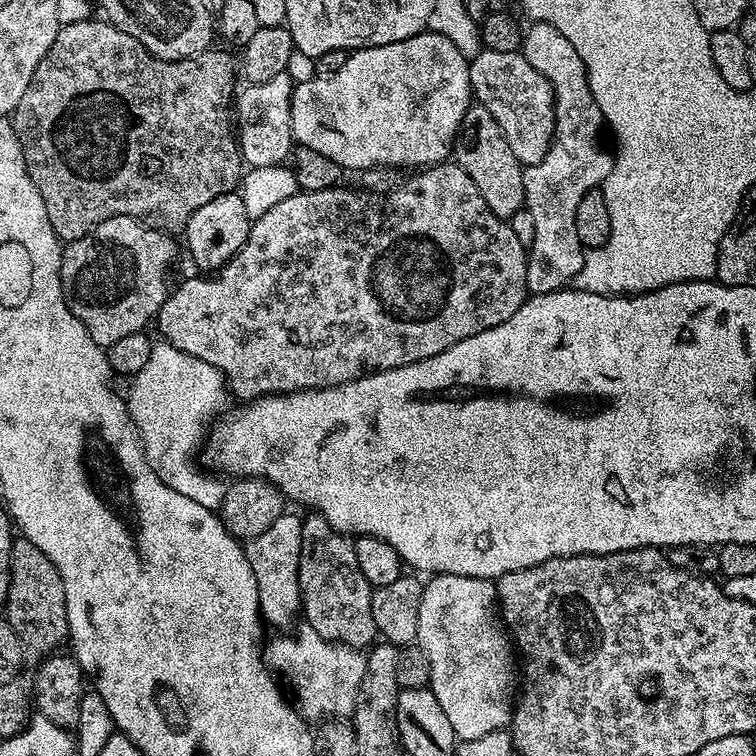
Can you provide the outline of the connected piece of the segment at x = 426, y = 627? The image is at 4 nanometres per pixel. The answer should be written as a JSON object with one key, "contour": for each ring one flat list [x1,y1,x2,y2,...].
{"contour":[[436,574,429,580,432,581,424,584,422,606,418,606,416,644,429,659,428,683,434,698,438,698,450,726,454,726,454,734,460,740,479,738,481,734,490,734,490,730,508,728,518,696,518,660,514,655,513,641,498,611,495,583,458,574]]}

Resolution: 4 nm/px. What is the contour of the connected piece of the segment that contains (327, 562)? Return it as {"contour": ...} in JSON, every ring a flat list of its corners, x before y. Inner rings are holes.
{"contour":[[308,516,303,519,298,570,303,619,328,641,365,649,375,641,378,634,373,620,374,589,366,582,358,567,355,541,347,533,330,526,324,516]]}

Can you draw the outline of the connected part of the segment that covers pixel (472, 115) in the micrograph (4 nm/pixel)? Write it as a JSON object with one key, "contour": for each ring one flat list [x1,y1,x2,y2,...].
{"contour":[[473,103,466,110,466,118,462,118,462,126,456,134,454,160,478,186,478,194,486,198,486,206,501,218,511,218,515,212,524,208,524,169,525,165,514,158,514,150,502,138,502,130,498,130,498,122,494,122,490,110,486,106]]}

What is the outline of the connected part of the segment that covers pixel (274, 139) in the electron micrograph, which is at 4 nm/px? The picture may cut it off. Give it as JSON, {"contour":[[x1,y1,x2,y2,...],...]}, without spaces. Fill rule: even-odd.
{"contour":[[287,72,278,74,278,78,270,78,270,82,261,84,248,84,245,92,235,97,234,100,234,128,238,133,238,143,243,163,249,169,256,167,280,166,284,160,289,159,294,147,294,137,292,135,292,89,294,85]]}

